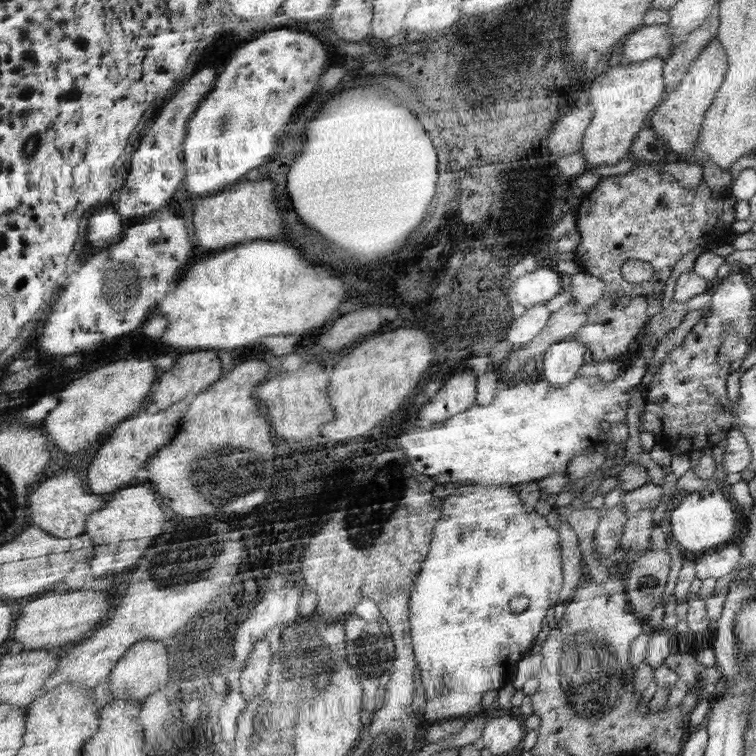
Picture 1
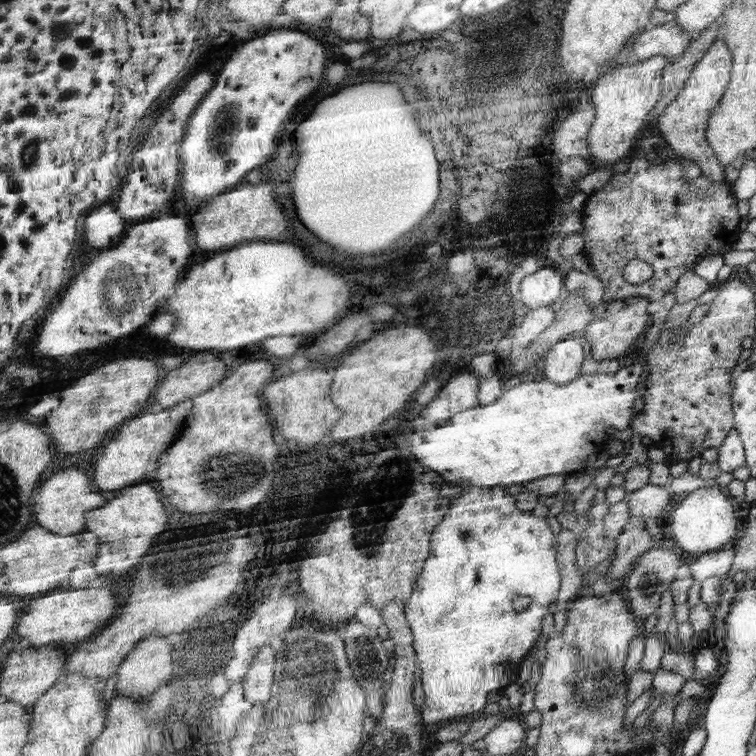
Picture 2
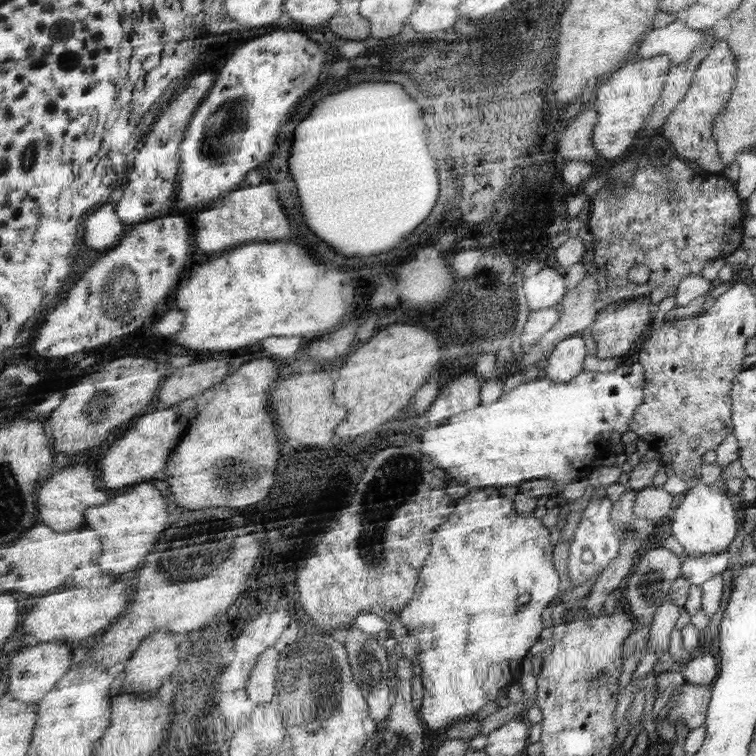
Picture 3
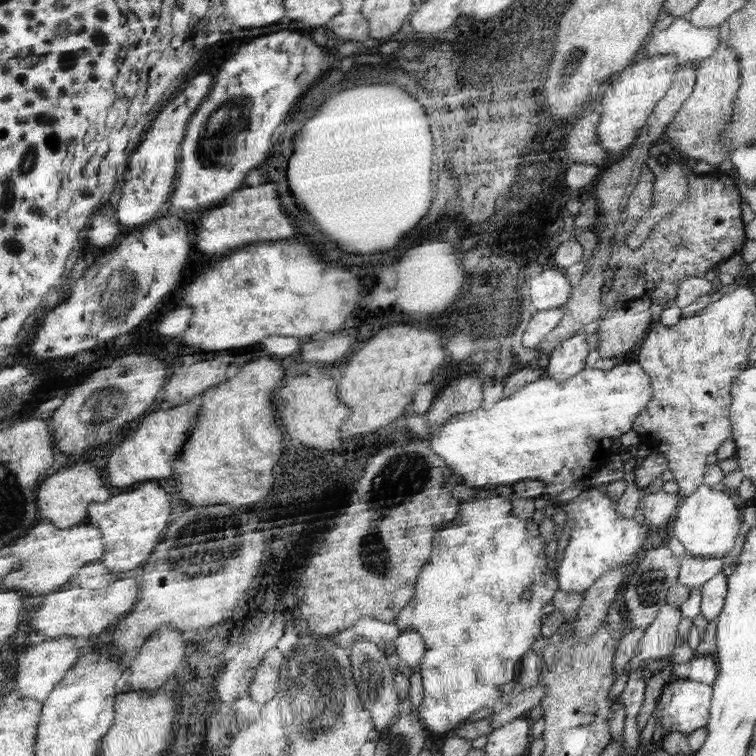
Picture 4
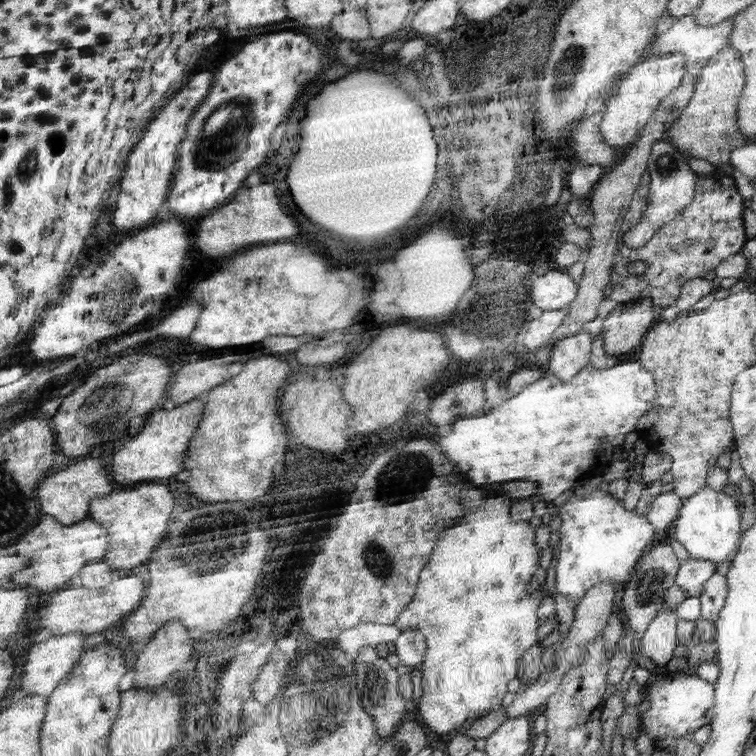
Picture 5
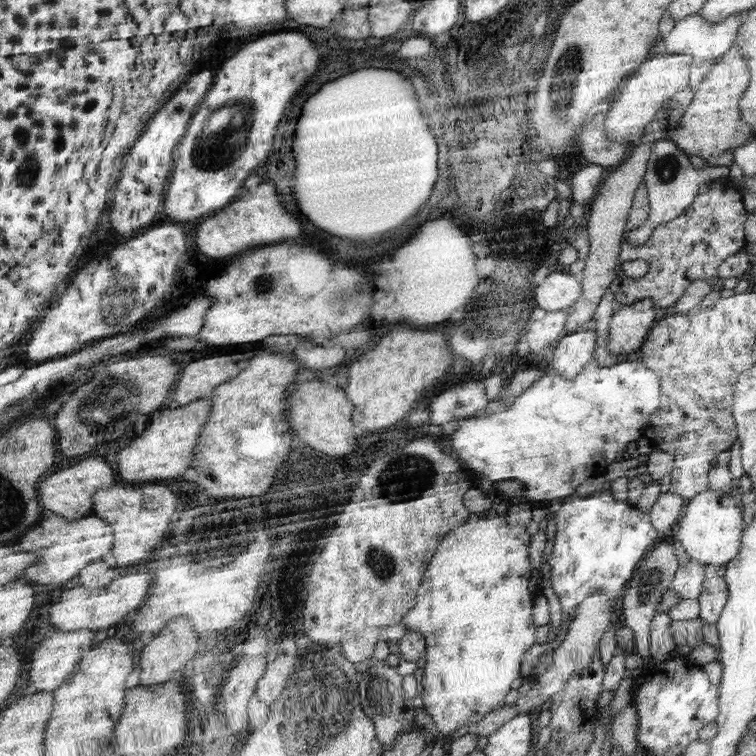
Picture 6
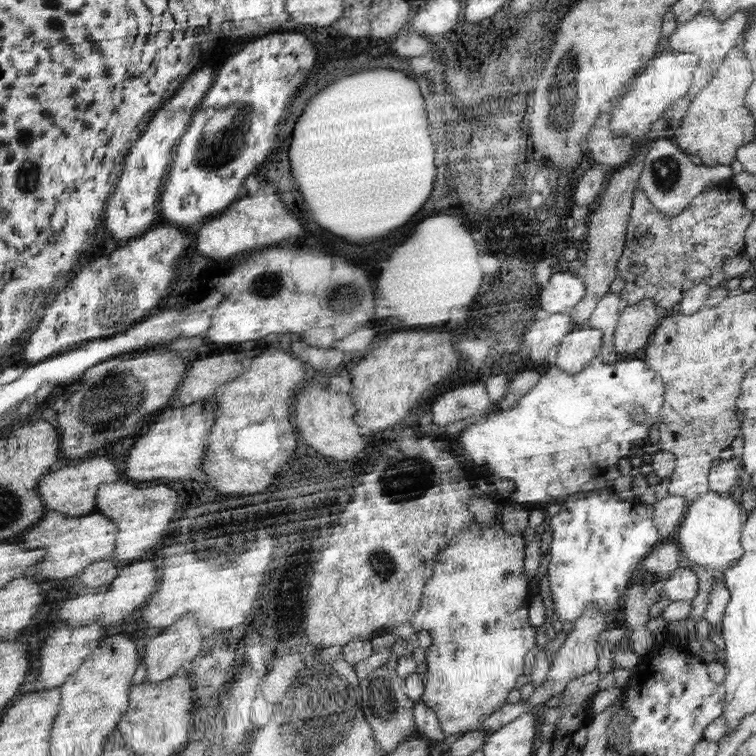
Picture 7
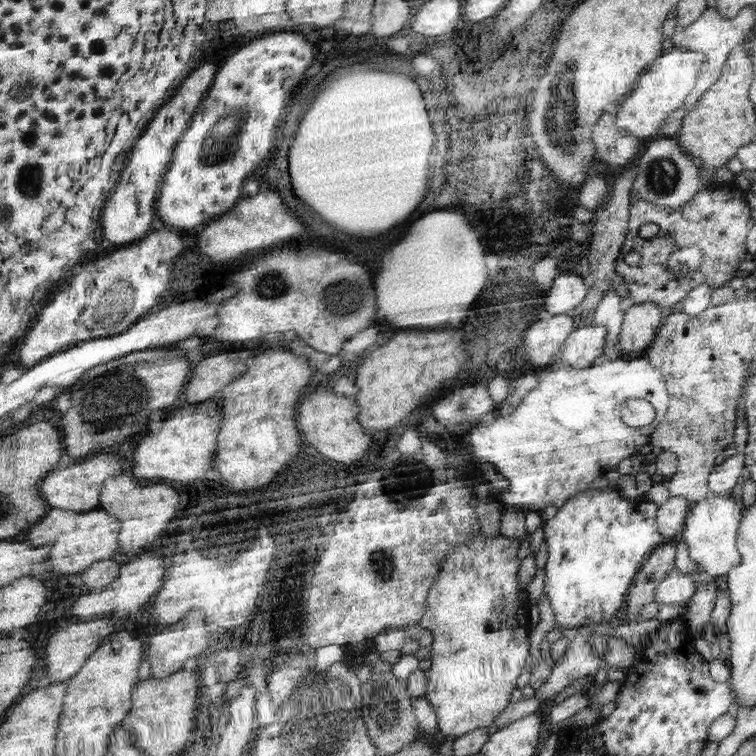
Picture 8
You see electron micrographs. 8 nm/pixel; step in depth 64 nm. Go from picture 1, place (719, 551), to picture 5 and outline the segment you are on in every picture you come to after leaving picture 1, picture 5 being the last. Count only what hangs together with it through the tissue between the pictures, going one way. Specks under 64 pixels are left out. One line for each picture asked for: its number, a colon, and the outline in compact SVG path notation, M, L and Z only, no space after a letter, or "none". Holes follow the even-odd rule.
2: M721 550L721 552L709 552L701 556L687 556L687 562L693 568L693 576L701 582L707 578L721 578L731 570L731 562L735 558L733 550Z
3: M717 552L713 556L685 556L683 558L683 572L693 584L703 584L713 576L721 576L725 570L731 568L733 558L727 552Z
4: M683 556L683 566L681 566L681 580L683 584L691 588L703 588L705 582L709 582L715 574L719 574L723 568L723 558L711 558L711 556Z
5: M687 558L681 566L677 584L683 586L689 592L689 598L693 596L701 596L703 592L703 584L715 574L717 562L709 562L709 560L699 560L699 558Z

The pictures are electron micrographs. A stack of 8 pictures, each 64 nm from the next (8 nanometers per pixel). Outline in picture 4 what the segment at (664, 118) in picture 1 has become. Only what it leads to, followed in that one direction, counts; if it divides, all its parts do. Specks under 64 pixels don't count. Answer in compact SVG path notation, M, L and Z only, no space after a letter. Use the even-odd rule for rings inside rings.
M721 40L717 50L701 62L701 66L697 70L695 92L693 92L691 100L687 100L687 104L683 104L683 110L677 112L675 122L667 126L665 140L669 140L673 144L673 148L679 148L679 152L685 158L693 158L695 162L705 162L707 166L711 166L715 170L723 168L727 152L721 146L719 134L721 134L721 128L731 120L733 102L739 92L739 86L741 86L739 56L737 56L737 52L731 50L731 46L727 46Z

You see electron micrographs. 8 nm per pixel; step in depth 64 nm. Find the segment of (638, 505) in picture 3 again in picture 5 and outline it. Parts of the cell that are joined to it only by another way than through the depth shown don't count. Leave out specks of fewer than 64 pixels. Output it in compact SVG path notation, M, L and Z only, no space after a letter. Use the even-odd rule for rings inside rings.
M659 492L659 496L655 496L655 500L647 504L647 518L655 526L659 536L665 536L665 538L671 536L673 522L679 520L679 512L683 504L685 500L681 500L681 496L675 492L669 492L669 494Z

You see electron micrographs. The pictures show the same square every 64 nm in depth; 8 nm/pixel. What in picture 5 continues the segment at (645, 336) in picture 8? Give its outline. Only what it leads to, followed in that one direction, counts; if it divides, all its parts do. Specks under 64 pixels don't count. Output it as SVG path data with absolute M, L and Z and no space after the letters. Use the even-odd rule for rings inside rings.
M643 298L635 302L621 302L603 322L601 336L605 338L605 352L609 356L625 356L643 346L645 336L657 324L657 306L653 300Z

